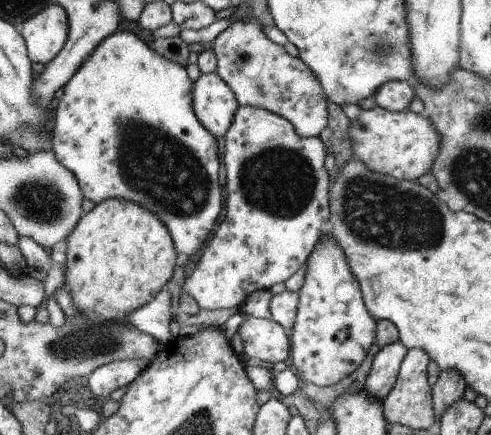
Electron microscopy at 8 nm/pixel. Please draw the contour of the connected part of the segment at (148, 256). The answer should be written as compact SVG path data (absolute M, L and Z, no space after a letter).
M108 198L102 204L95 204L80 219L79 226L67 238L66 258L63 268L65 282L71 288L72 302L81 311L79 316L88 318L94 324L127 323L128 314L146 306L172 278L176 249L167 225L150 210L128 200Z

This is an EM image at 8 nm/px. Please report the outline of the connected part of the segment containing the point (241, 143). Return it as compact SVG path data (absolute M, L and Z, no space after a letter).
M239 106L231 128L224 136L224 166L227 192L224 220L212 240L204 244L196 268L186 278L184 294L192 296L202 310L233 309L242 306L252 292L286 282L305 267L330 222L330 177L324 164L326 147L320 137L302 137L286 118L264 108Z

